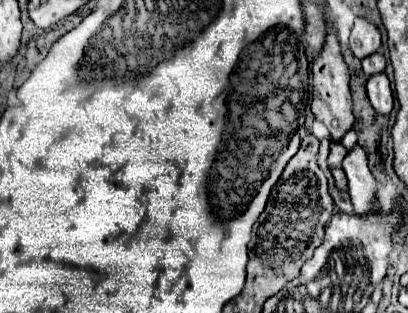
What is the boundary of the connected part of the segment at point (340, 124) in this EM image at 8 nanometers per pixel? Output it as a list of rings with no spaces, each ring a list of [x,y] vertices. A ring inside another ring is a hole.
[[[328,21],[330,25],[330,33],[326,35],[326,45],[322,49],[322,53],[314,59],[314,65],[312,65],[312,85],[314,85],[314,91],[312,91],[312,113],[318,121],[322,121],[332,139],[334,141],[340,141],[354,125],[354,115],[352,115],[352,99],[350,99],[350,87],[348,87],[348,67],[340,55],[340,45],[338,45],[338,39],[334,35],[334,27],[332,23]]]

